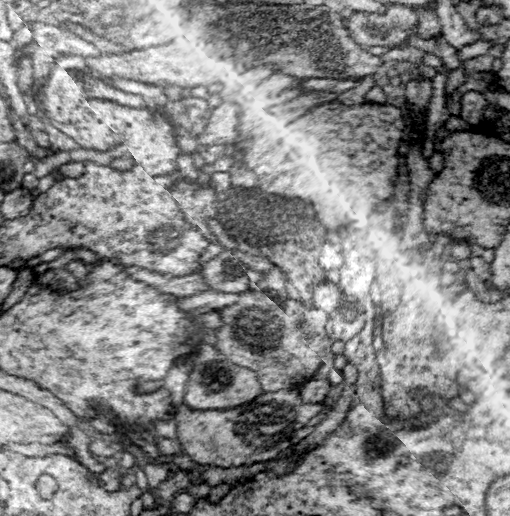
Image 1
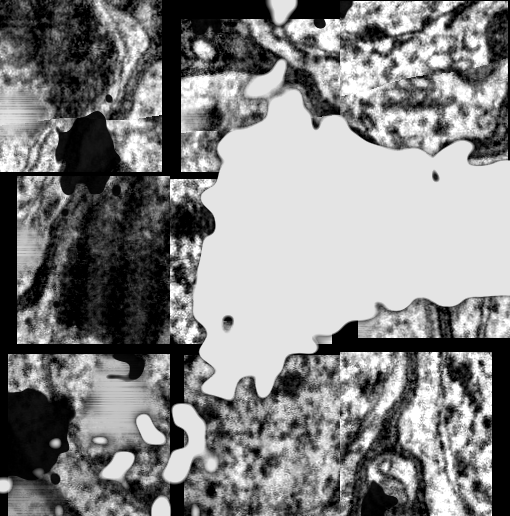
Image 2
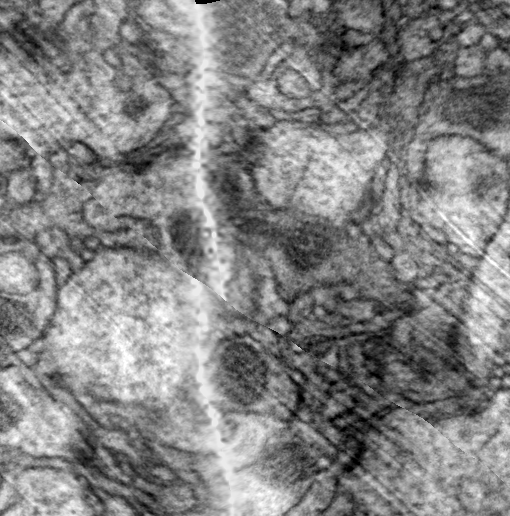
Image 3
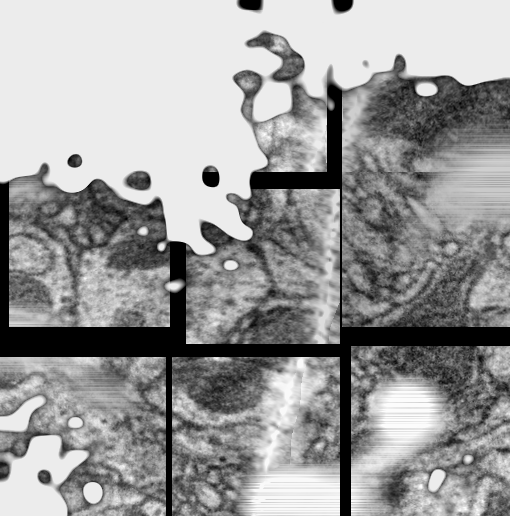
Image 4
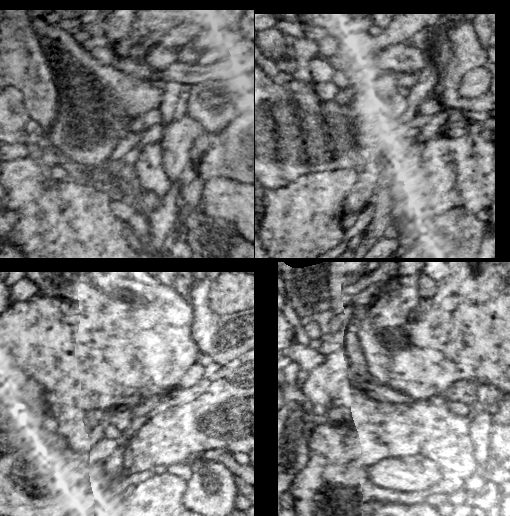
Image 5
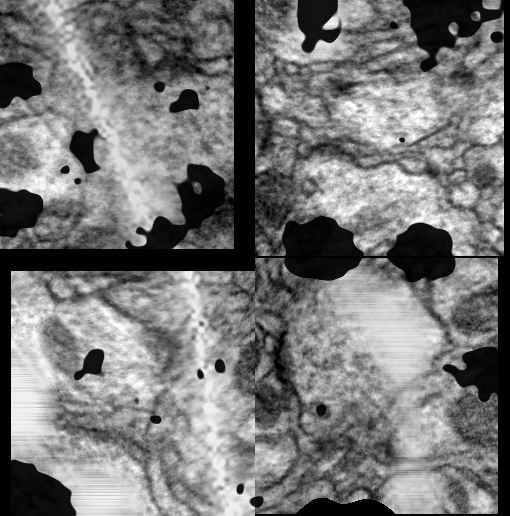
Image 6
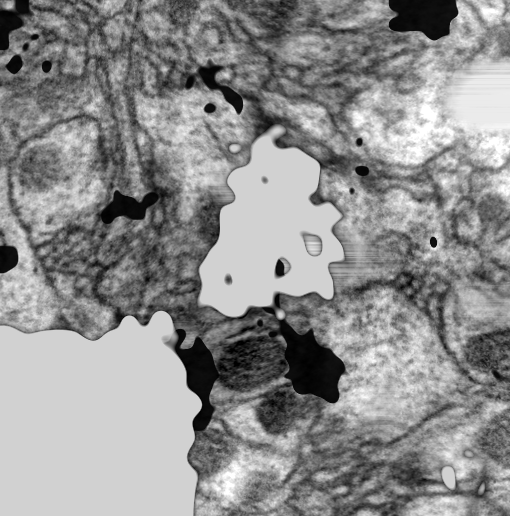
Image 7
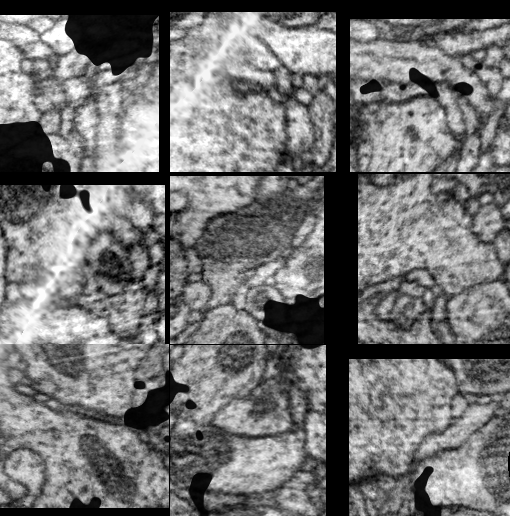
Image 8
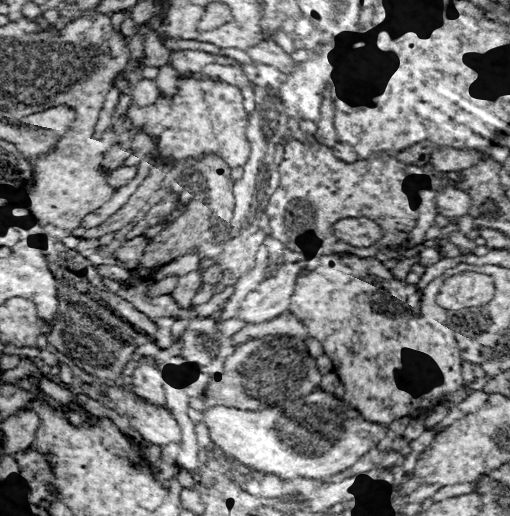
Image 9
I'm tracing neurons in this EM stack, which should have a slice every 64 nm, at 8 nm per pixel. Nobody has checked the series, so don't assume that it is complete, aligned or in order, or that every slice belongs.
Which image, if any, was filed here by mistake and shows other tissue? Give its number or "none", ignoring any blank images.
2

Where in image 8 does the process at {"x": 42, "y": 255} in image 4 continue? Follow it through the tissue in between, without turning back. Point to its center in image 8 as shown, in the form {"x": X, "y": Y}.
{"x": 382, "y": 237}

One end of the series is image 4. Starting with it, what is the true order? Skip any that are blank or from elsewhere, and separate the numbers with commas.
4, 9, 5, 3, 7, 6, 1, 8

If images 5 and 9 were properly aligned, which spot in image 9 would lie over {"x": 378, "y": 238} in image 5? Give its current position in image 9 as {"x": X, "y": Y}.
{"x": 163, "y": 190}

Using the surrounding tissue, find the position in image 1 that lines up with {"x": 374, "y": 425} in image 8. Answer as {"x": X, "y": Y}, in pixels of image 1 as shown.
{"x": 104, "y": 379}

